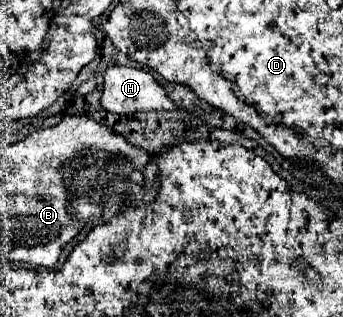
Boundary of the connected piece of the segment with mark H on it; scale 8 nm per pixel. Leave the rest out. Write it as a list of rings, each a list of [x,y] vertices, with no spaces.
[[[110,66],[104,74],[104,90],[100,104],[104,110],[114,114],[134,114],[134,112],[156,112],[156,110],[180,110],[178,104],[174,104],[166,90],[154,80],[150,72],[144,72],[142,68],[130,68],[130,66]]]

